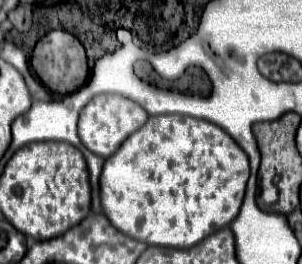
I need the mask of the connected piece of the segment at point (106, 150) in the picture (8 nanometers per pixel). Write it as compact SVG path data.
M96 95L80 113L78 121L78 135L86 149L90 149L94 155L100 155L102 159L110 157L120 143L132 135L136 129L140 129L148 119L148 113L134 101L122 97L122 95Z

